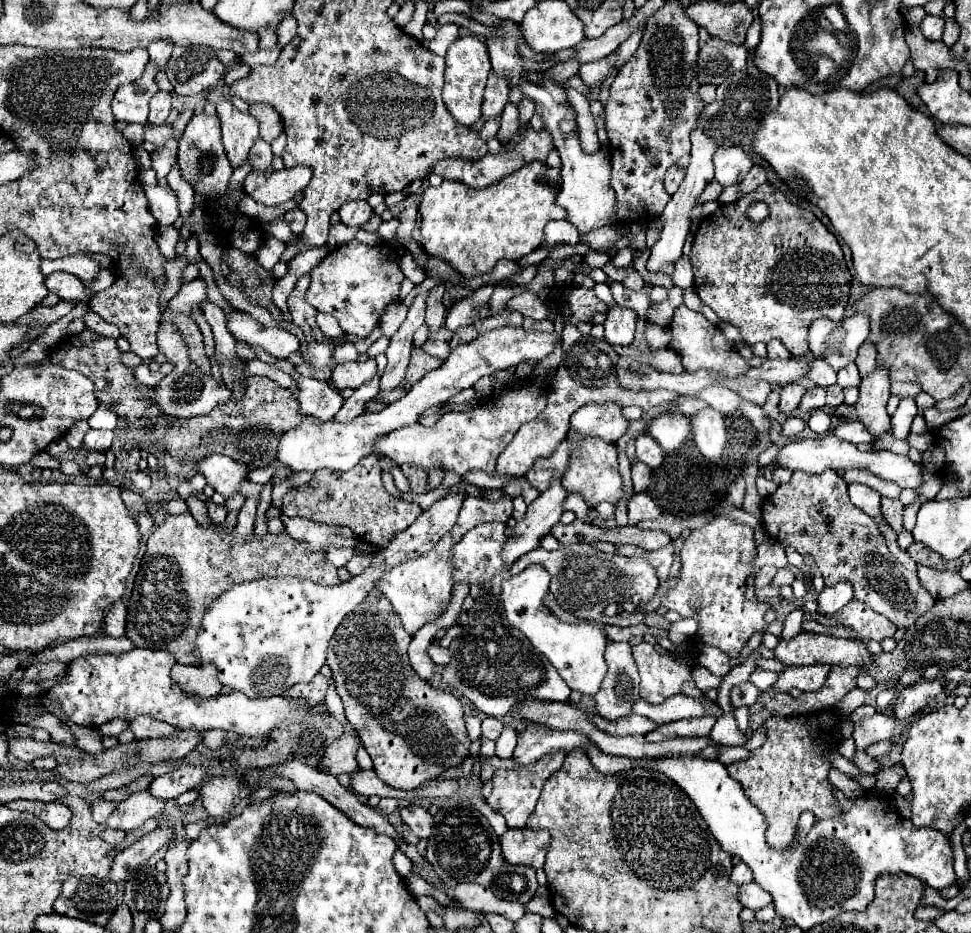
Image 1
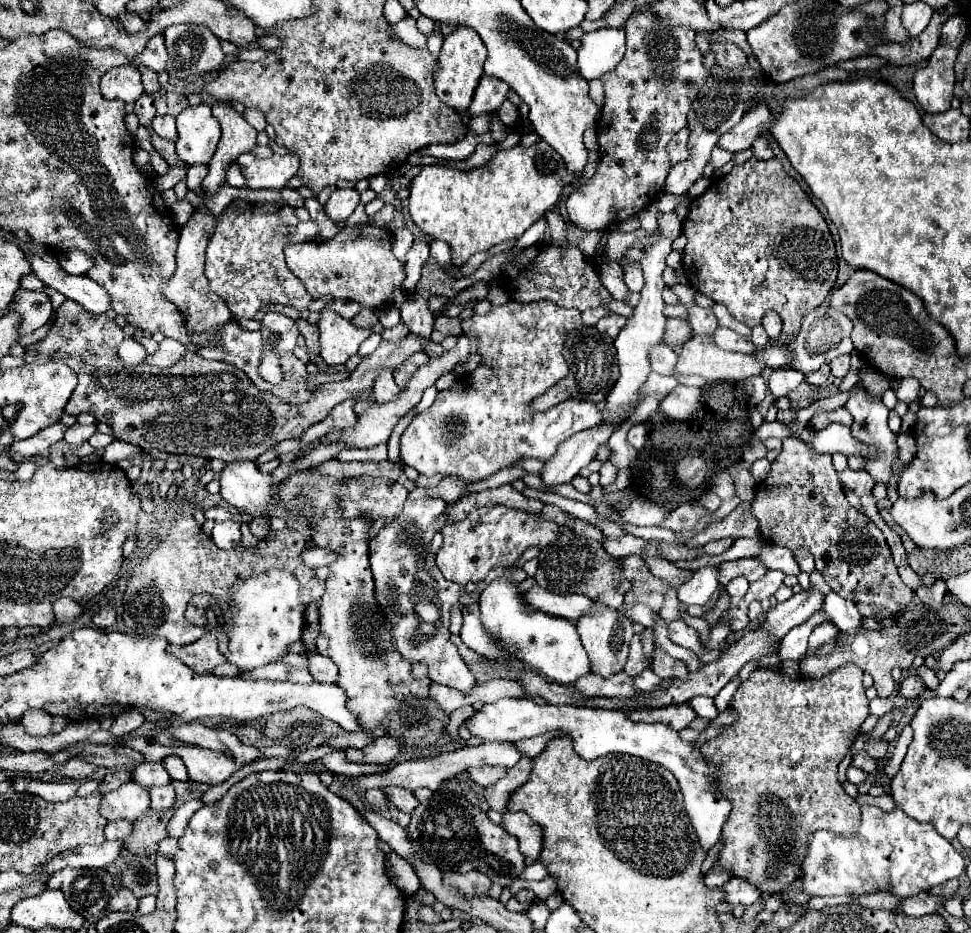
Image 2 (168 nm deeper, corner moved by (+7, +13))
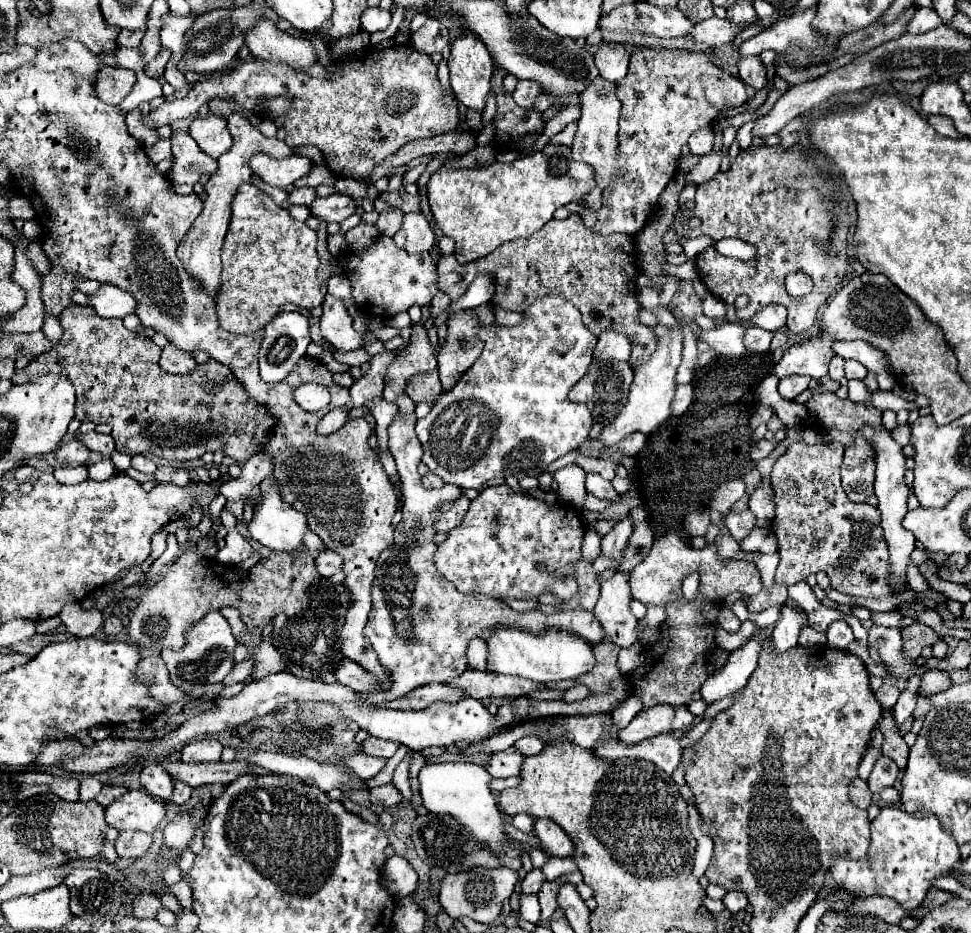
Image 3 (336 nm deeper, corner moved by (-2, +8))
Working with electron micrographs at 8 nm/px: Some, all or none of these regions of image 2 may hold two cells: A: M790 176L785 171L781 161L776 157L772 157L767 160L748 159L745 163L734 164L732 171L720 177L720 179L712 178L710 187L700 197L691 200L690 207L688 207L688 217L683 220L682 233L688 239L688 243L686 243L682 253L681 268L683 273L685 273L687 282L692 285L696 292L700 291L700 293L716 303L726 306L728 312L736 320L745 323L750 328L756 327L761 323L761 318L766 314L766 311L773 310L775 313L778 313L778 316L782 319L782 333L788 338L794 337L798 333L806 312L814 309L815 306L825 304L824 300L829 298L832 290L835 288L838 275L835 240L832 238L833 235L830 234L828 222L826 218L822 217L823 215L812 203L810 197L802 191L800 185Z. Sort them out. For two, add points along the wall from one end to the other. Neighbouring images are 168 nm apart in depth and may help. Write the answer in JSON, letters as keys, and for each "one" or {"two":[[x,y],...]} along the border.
{"A":"one"}

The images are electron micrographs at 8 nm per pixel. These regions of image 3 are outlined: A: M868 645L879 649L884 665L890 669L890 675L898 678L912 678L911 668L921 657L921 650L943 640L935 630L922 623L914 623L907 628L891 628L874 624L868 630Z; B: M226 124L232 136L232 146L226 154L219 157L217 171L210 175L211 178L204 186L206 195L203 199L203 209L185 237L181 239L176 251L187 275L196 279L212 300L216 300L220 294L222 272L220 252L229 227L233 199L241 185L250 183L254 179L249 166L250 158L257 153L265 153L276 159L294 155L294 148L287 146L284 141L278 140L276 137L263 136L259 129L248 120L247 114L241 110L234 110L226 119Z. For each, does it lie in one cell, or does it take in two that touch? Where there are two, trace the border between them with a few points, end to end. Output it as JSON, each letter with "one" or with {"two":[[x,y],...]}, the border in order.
{"A":{"two":[[900,629],[901,651],[907,657],[915,659]]},"B":"one"}

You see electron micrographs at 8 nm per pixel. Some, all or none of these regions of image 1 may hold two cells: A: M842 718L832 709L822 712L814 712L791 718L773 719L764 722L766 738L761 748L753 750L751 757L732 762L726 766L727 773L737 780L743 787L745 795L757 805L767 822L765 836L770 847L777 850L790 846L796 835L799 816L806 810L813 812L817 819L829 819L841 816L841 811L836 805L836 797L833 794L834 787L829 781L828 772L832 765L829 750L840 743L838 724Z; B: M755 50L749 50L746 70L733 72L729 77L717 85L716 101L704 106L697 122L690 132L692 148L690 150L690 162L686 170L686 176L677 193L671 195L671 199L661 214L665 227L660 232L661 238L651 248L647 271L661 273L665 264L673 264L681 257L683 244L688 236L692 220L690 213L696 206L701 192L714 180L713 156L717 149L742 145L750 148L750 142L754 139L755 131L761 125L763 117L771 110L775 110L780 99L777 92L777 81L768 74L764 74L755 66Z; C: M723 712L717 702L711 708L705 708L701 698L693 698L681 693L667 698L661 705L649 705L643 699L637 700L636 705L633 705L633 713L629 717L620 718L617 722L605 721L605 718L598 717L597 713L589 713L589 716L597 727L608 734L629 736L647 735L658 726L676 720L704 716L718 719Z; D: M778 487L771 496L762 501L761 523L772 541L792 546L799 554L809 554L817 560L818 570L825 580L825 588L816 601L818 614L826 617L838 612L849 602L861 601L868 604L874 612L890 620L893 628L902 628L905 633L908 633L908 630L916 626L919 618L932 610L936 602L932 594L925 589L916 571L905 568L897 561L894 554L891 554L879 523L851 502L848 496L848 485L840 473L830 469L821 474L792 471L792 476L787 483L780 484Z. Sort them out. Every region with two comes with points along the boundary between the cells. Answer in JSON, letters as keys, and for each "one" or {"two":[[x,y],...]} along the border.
{"A":"one","B":"one","C":{"two":[[633,713],[643,715],[658,725]]},"D":{"two":[[825,586],[833,585],[837,581],[848,580],[852,584],[853,597],[855,599]]}}

